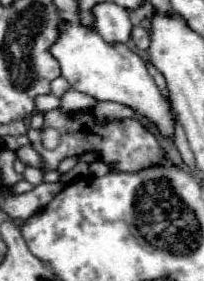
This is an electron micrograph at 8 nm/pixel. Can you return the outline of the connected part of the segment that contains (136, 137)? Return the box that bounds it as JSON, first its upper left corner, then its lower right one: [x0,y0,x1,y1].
[26,108,168,174]

